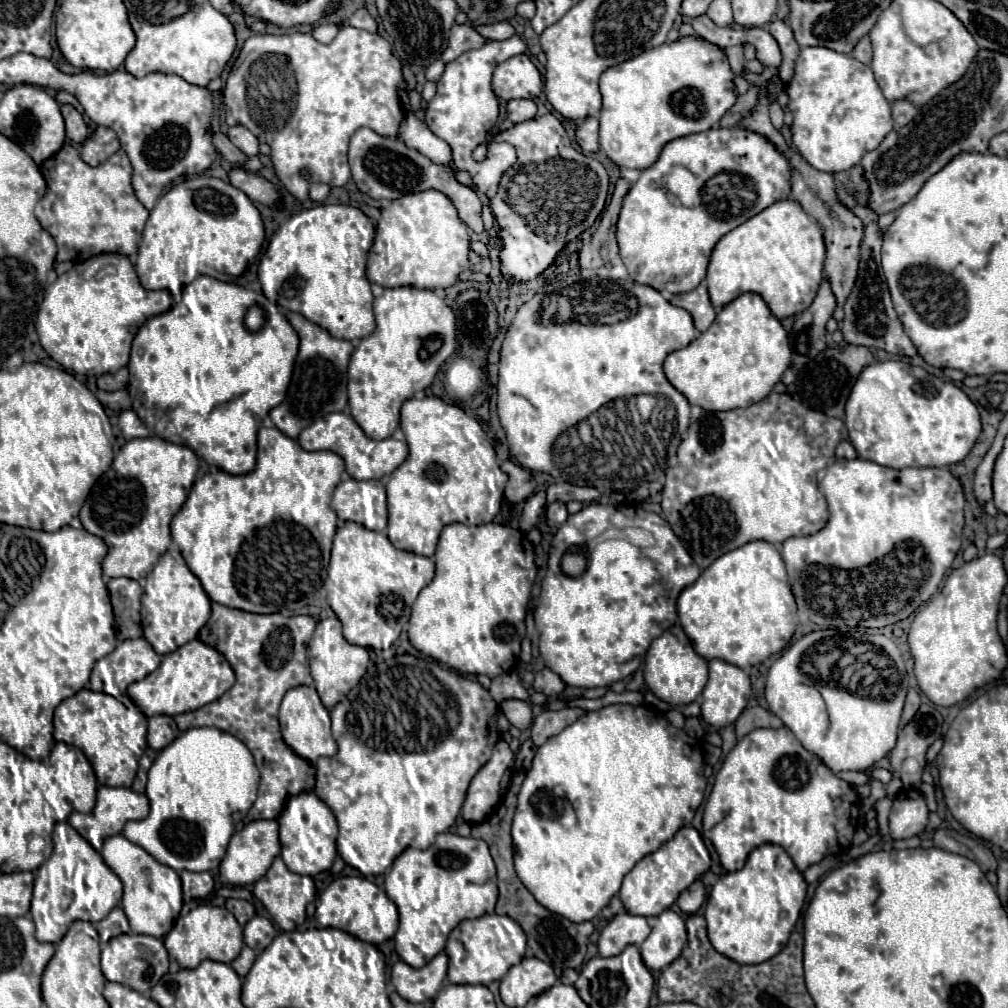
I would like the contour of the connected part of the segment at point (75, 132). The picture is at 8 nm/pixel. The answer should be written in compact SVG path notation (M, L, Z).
M61 105L61 113L67 125L67 139L73 143L83 143L87 139L87 125L81 117L81 113L71 105Z

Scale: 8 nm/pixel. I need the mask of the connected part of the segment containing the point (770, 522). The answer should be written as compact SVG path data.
M771 393L767 395L763 401L759 403L753 403L751 407L747 409L731 409L731 411L721 411L721 413L705 413L701 419L693 421L691 427L689 427L689 435L681 441L679 445L679 451L677 451L677 465L667 469L667 481L665 481L665 487L663 487L663 501L661 501L661 507L663 507L663 513L671 525L671 529L675 531L675 535L679 537L681 545L689 551L689 555L693 557L693 561L705 569L709 567L717 557L749 543L749 541L767 541L767 543L781 543L789 537L803 537L803 535L813 535L817 531L821 531L827 523L827 503L825 503L825 497L823 493L819 491L817 487L817 471L819 469L825 469L827 463L829 463L829 455L835 455L835 447L837 443L843 439L843 421L841 419L835 419L835 417L827 417L825 413L821 411L813 411L813 409L807 409L803 403L797 401L797 415L795 415L795 399L789 397L787 393Z

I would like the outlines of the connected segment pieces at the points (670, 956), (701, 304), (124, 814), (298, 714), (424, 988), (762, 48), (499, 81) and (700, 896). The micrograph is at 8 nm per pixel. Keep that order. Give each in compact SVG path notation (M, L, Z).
M667 909L651 919L651 935L641 943L639 951L649 969L663 969L681 955L687 944L685 920Z
M701 283L693 291L687 291L687 293L681 293L681 295L673 295L671 297L671 303L677 305L677 307L687 309L691 313L693 321L695 321L695 327L699 331L709 329L709 325L715 319L715 309L713 309L713 305L709 301L707 285L705 283Z
M99 787L97 789L97 805L89 815L83 813L71 813L69 823L73 825L73 829L85 837L95 851L101 851L103 841L111 835L117 835L123 831L125 823L131 819L145 819L149 815L149 799L141 793L135 793L133 789L125 789L125 787Z
M295 687L295 689L289 689L283 697L283 703L281 703L281 711L279 711L279 721L281 721L281 735L283 735L283 729L285 729L285 743L303 759L307 759L309 763L315 763L319 757L333 757L337 753L337 743L335 739L331 737L331 733L325 729L325 725L321 723L321 719L317 717L315 709L313 709L313 703L311 703L311 697L307 693L307 687Z
M439 953L425 967L413 969L397 961L391 969L391 983L397 993L411 1003L425 1003L435 997L443 979L447 977L447 955Z
M749 27L745 29L749 33L749 43L755 45L757 49L757 59L767 67L767 65L781 65L781 51L777 41L773 39L773 35L763 29L763 27Z
M515 55L499 63L493 73L493 91L501 99L535 99L541 89L541 73L527 55Z
M695 881L691 887L687 887L677 899L677 905L683 913L697 913L697 909L703 903L705 903L705 887L701 881Z

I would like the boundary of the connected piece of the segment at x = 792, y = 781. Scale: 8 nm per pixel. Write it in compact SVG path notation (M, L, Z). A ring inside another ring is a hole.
M787 727L755 729L731 749L723 767L715 775L715 785L703 811L702 837L704 843L708 840L713 844L713 847L707 848L715 849L726 872L739 871L745 865L747 855L763 843L781 845L791 855L797 869L805 871L809 865L819 863L825 855L837 853L843 845L853 841L859 803L861 799L855 789L847 781L835 777L831 769L821 765L819 759L809 753Z

